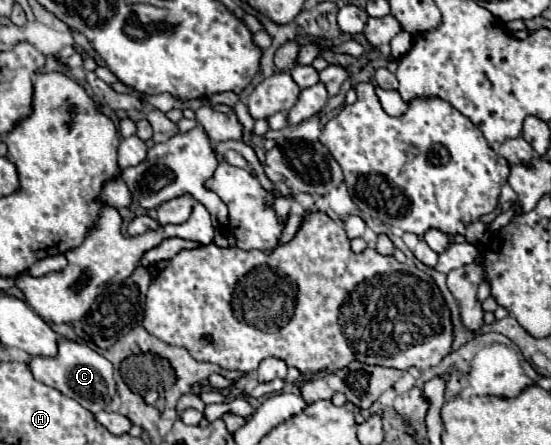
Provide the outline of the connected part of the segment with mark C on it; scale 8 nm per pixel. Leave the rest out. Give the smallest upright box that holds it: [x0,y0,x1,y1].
[30,341,116,413]

